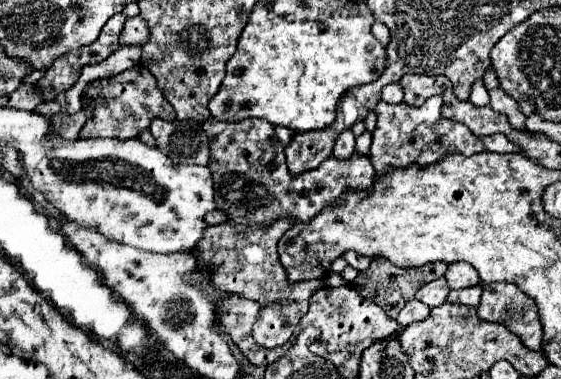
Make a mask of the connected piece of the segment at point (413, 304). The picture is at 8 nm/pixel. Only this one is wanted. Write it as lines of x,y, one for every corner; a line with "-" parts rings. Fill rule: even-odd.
411,299
409,303
405,303
405,307
399,311
399,315
397,315
397,323
401,325
401,327
407,327
407,325
411,325
411,323
415,323
415,321
423,321
425,317
429,317
429,307
427,305
423,305
421,301
417,301
417,299

